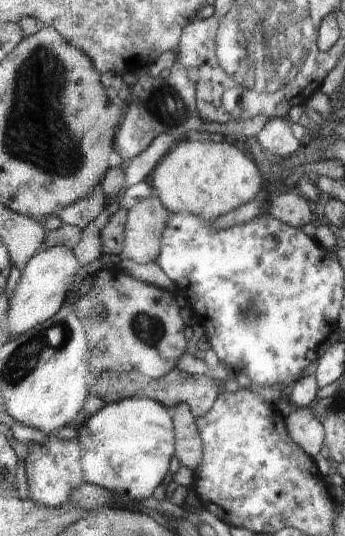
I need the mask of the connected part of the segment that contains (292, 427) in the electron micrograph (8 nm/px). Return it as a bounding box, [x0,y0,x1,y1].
[286,407,324,458]

